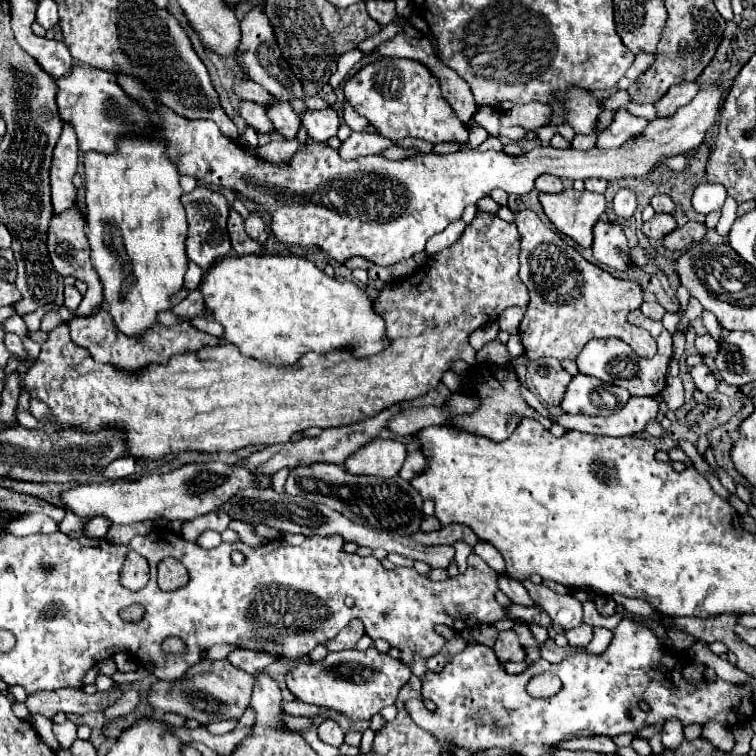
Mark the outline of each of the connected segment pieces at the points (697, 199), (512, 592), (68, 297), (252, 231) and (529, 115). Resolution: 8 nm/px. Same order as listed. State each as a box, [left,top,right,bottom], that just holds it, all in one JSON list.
[[692,182,728,214],[498,574,536,606],[64,286,82,312],[244,214,268,244],[500,102,550,130]]

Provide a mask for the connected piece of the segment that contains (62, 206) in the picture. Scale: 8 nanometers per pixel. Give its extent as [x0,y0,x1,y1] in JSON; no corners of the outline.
[50,122,78,216]

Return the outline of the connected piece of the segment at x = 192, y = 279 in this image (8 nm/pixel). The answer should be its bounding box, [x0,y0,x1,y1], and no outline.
[184,261,204,292]

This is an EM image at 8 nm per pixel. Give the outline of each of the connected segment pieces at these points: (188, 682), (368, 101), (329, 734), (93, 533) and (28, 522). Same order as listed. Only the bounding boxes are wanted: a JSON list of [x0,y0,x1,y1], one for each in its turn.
[[148,660,256,726],[344,58,468,144],[318,720,342,746],[82,518,112,538],[6,512,58,536]]

